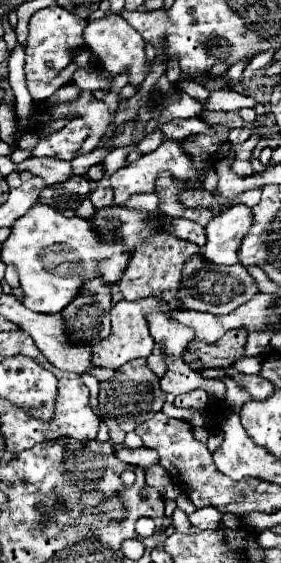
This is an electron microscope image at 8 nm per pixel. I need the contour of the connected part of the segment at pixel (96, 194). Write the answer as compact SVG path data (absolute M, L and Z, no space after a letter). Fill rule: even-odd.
M98 186L98 188L94 188L92 192L90 192L90 202L94 204L94 208L104 208L104 206L110 206L110 204L114 204L114 196L112 196L112 190L110 188L102 188L102 186Z

